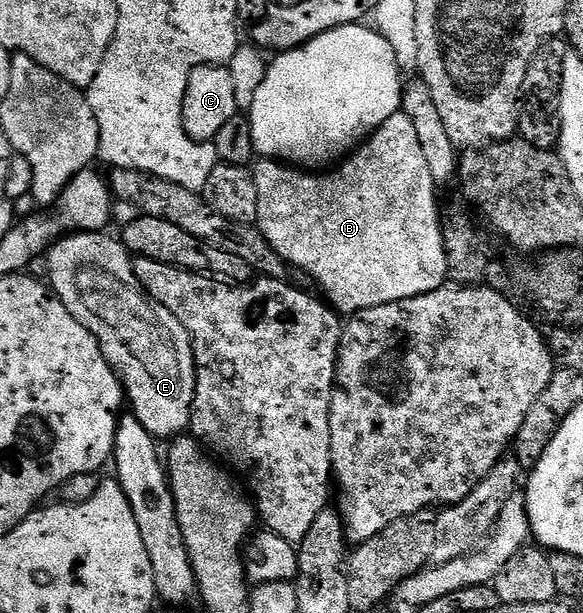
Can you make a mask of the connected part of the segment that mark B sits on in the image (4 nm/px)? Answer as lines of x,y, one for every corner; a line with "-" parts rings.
402,113
389,117
389,121
385,121
372,135
368,135
362,146
352,151
336,167
339,167
336,171
327,169
322,173
312,173
307,169
281,163
278,159
260,158
254,164
251,176
253,185
257,187
257,213
259,214
257,226
265,241
269,241
269,245
273,245
275,252
286,261
288,268
295,270
296,267
297,270
304,271
323,290
322,298
343,317
350,317
357,311
364,311
377,305
417,297
421,293
429,293
433,289
444,286
449,279
447,246
443,243
444,224
439,223
439,207
435,204
437,188
429,173
429,165
425,165
425,153
421,153
421,141
417,141
417,129
413,129
409,117

